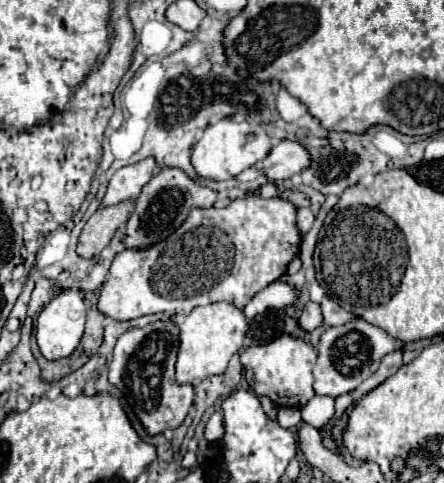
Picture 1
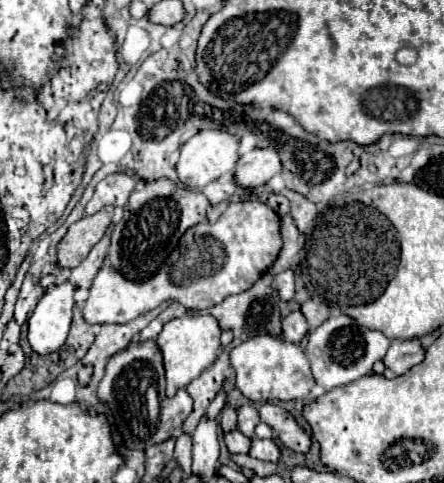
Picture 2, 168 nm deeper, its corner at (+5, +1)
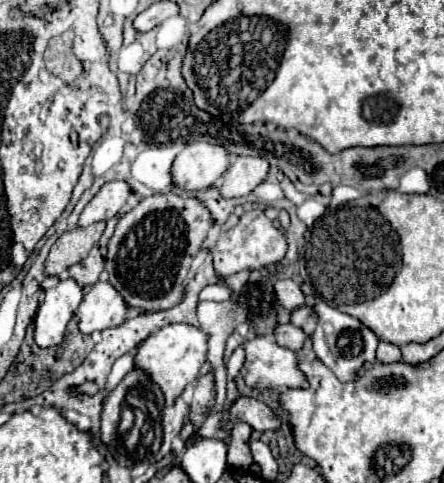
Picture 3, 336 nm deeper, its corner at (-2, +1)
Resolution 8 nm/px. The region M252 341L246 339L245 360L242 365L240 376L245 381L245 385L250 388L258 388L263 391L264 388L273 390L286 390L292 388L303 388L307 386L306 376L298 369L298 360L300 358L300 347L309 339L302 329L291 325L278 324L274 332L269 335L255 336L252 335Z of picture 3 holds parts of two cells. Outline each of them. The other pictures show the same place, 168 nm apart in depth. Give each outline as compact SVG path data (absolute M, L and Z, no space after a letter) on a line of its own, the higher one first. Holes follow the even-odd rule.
M289 322L284 325L278 324L271 336L273 336L274 341L276 341L276 344L280 345L280 347L291 349L297 353L300 353L300 347L304 345L304 340L306 340L307 343L309 339L306 333L303 333L302 329L291 325Z
M252 335L252 341L246 339L245 344L245 360L242 365L240 376L245 381L245 385L250 388L258 388L263 391L264 388L273 390L286 390L292 388L303 388L307 386L306 376L303 376L302 371L298 369L299 353L291 349L285 349L276 344L273 336Z

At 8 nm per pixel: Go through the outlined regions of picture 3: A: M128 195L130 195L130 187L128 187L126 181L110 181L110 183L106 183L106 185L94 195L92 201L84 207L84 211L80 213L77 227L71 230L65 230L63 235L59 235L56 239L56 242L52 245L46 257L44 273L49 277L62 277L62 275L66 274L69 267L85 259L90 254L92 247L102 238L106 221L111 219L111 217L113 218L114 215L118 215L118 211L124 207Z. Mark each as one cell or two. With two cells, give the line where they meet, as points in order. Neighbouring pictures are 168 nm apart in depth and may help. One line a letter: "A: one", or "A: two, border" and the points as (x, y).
A: two, border (105, 222), (100, 220), (86, 226), (77, 226)

